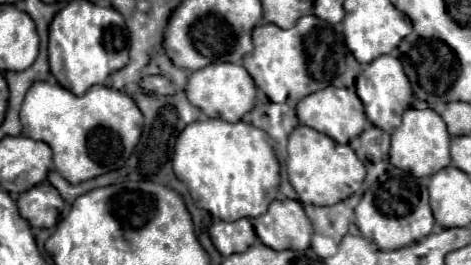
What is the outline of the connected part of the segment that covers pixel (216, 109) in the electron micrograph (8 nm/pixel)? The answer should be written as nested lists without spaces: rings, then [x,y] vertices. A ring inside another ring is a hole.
[[[235,63],[207,65],[205,69],[193,71],[187,81],[187,99],[195,107],[199,107],[207,117],[219,117],[229,123],[241,121],[243,115],[255,107],[255,93],[257,87],[253,83],[253,77],[247,73],[243,65]]]

